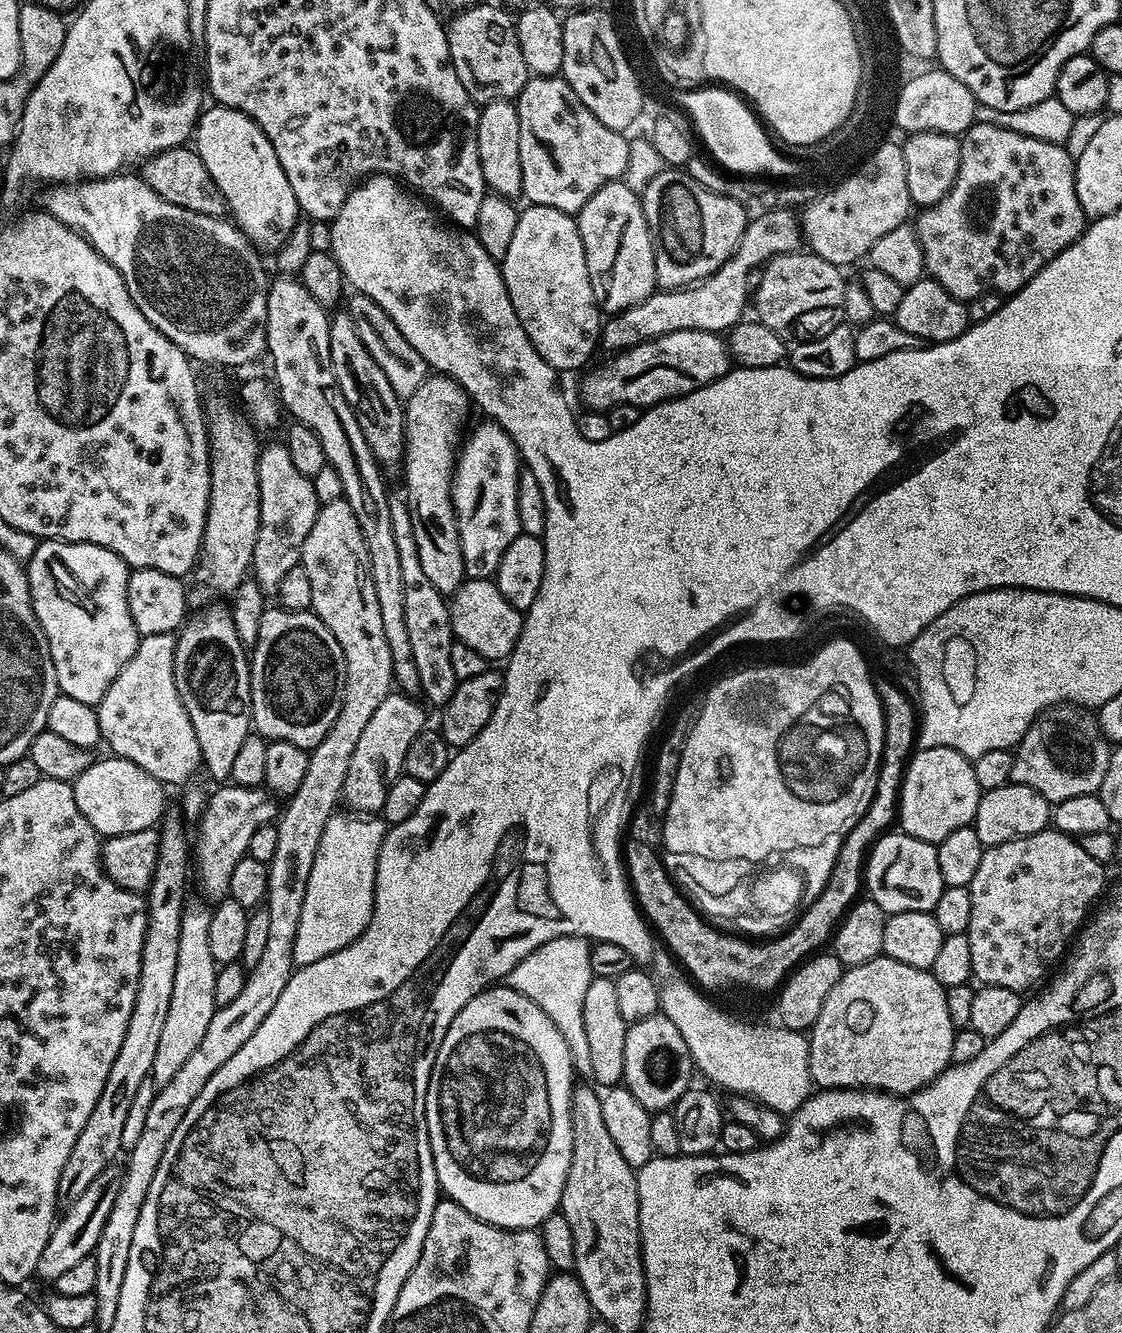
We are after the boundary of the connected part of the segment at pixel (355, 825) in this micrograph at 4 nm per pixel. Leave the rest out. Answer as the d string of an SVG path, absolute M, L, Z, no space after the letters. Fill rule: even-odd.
M334 814L331 819L326 822L326 826L324 827L324 833L322 834L322 838L320 839L320 847L314 854L314 866L310 866L310 882L306 882L306 902L302 902L302 918L298 918L298 938L294 938L294 962L297 966L303 966L309 964L310 962L318 962L318 958L326 958L330 954L334 954L338 950L342 950L346 946L350 946L350 942L354 942L363 934L366 930L366 926L370 922L370 918L372 917L372 907L374 906L374 878L376 877L376 859L378 858L378 850L382 846L382 842L384 841L384 834L386 831L386 824L383 824L380 821L380 818L350 818L354 820L347 820L346 817L340 816L340 814Z

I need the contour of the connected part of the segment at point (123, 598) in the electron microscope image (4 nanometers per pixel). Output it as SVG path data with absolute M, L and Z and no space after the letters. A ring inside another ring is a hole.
M44 540L48 548L37 543L36 553L27 561L28 589L38 628L44 631L46 650L54 662L56 686L63 695L96 706L110 690L118 674L131 662L142 636L135 628L128 605L130 569L122 557L102 546L64 548L66 540Z

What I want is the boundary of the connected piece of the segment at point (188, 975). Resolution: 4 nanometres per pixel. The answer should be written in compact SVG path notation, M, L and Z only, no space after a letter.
M189 911L183 916L179 930L178 961L174 972L173 993L161 1037L158 1038L157 1053L154 1054L150 1073L157 1087L170 1082L170 1078L177 1074L179 1067L197 1049L216 1009L213 992L218 965L210 952L209 918L210 914L207 911Z

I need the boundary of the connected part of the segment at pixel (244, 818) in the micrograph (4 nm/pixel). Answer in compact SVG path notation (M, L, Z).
M220 786L217 788L220 789L209 798L208 802L206 800L206 814L216 818L216 829L207 832L206 829L200 828L196 836L194 832L194 884L196 880L201 894L206 899L212 900L211 902L219 902L228 896L230 874L234 874L234 866L238 866L241 858L249 855L248 847L254 830L269 823L277 815L276 808L272 805L273 797L263 787Z

